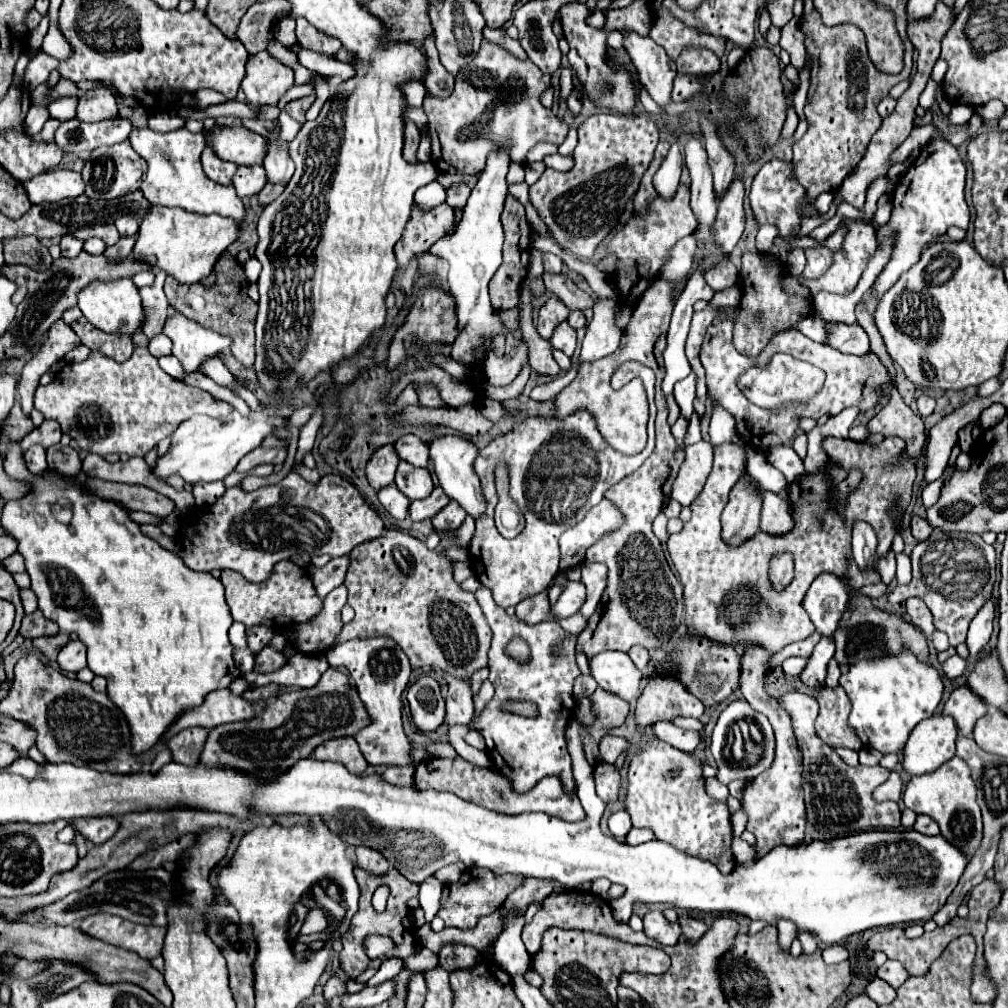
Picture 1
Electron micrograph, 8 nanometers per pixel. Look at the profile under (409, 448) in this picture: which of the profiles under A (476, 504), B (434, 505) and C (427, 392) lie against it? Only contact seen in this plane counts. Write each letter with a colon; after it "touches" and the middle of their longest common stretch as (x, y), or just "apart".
A: touches (428, 453)
B: apart
C: apart

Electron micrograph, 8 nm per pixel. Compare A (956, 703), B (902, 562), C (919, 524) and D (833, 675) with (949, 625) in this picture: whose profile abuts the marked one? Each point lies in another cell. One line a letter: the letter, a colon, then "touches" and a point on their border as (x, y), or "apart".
A: apart
B: touches (911, 571)
C: touches (928, 537)
D: apart

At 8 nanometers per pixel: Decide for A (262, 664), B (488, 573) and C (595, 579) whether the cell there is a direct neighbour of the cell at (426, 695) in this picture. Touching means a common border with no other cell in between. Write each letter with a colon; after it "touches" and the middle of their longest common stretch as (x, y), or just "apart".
A: apart
B: apart
C: apart

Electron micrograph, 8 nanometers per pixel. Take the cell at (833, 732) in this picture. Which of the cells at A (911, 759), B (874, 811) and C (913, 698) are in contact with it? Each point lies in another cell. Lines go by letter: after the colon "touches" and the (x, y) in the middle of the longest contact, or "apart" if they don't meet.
A: apart
B: touches (815, 726)
C: touches (849, 715)

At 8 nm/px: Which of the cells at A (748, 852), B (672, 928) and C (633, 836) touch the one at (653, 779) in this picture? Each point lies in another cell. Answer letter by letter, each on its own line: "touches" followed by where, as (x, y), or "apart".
A: touches (731, 850)
B: apart
C: touches (648, 828)

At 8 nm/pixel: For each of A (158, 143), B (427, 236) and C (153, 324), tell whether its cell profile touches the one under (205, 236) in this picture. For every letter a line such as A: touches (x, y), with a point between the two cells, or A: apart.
A: touches (199, 213)
B: apart
C: touches (163, 272)

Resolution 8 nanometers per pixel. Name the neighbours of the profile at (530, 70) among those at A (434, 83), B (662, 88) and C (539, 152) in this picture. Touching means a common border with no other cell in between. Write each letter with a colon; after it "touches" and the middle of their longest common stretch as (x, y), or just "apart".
A: touches (444, 97)
B: apart
C: touches (540, 143)

